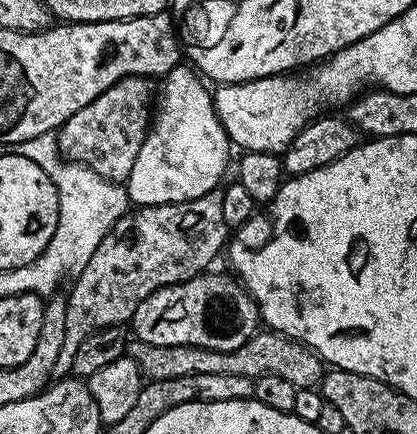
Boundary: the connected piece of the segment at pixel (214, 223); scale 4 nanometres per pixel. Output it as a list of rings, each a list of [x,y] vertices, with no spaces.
[[[213,190],[200,199],[139,207],[135,219],[124,217],[115,222],[101,245],[97,245],[93,257],[89,257],[89,265],[74,276],[71,292],[66,292],[65,341],[52,376],[70,376],[81,343],[96,331],[130,324],[137,305],[159,287],[185,282],[212,266],[210,263],[229,239],[222,201],[222,194]]]

